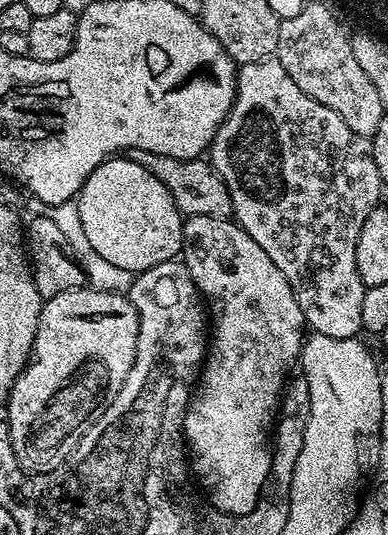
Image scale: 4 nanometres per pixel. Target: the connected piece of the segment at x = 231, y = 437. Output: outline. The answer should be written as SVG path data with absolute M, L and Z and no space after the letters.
M205 215L187 216L184 219L182 262L188 266L188 272L196 283L197 291L200 292L210 308L210 346L207 348L206 358L202 364L198 382L195 384L192 398L188 400L188 408L184 414L186 451L190 456L191 470L194 472L195 478L196 475L200 478L200 483L204 486L205 491L203 491L203 494L208 502L222 513L245 515L250 513L250 509L254 509L254 505L264 491L265 483L268 482L268 474L272 464L272 452L269 450L270 432L273 430L274 420L278 414L280 397L284 390L285 382L290 375L288 370L294 367L294 364L299 360L300 349L304 346L306 324L302 317L302 309L298 309L298 301L290 289L290 281L286 281L286 277L282 277L282 269L278 269L278 265L274 265L274 261L270 261L270 257L266 257L266 249L262 249L262 245L258 245L258 241L254 241L254 237L250 237L250 233L243 231L239 223L231 218L219 219L218 217L206 217Z

